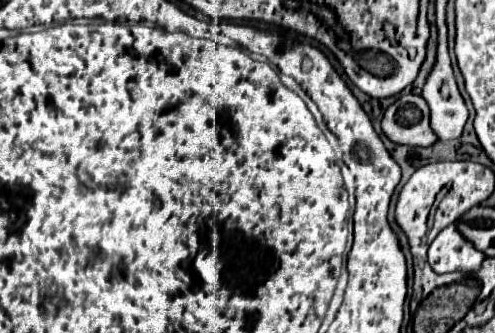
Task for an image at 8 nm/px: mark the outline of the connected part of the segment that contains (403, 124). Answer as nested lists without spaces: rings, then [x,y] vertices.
[[[399,96],[383,114],[381,128],[389,140],[409,146],[431,146],[439,138],[431,128],[431,110],[423,96]]]

